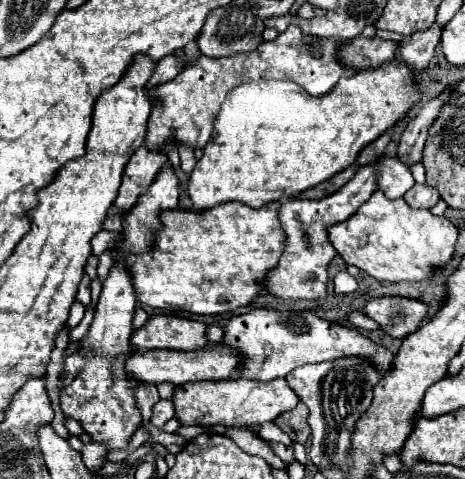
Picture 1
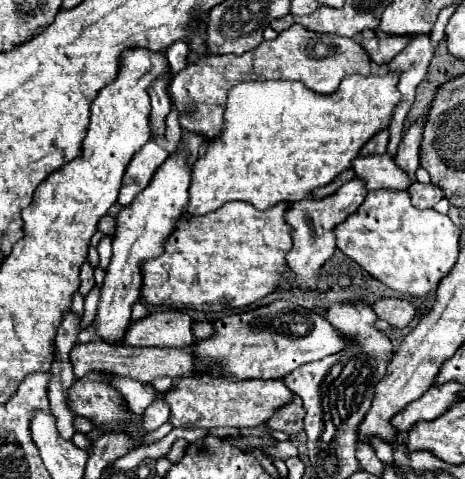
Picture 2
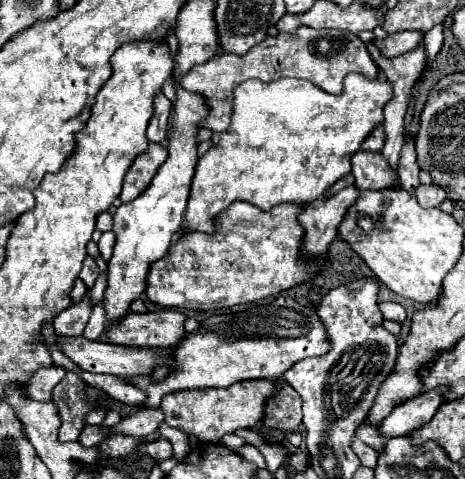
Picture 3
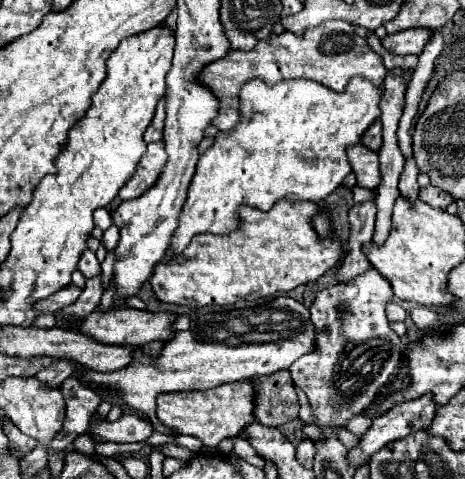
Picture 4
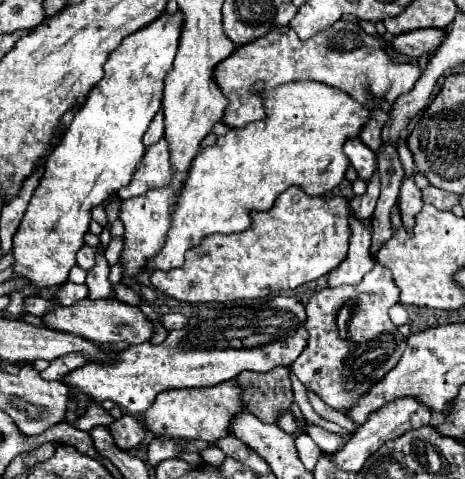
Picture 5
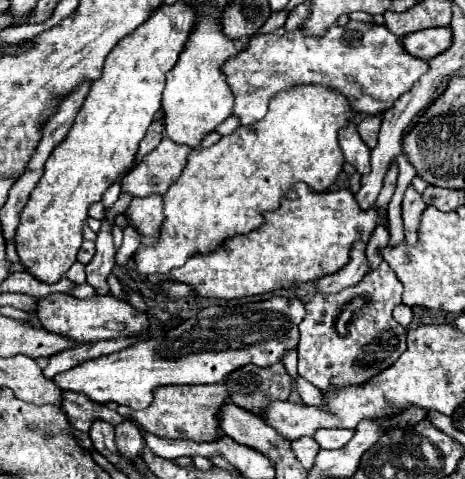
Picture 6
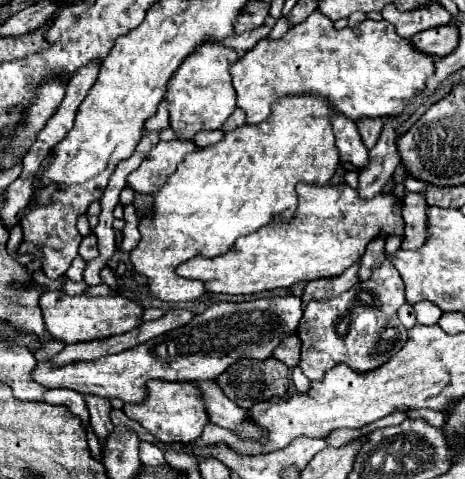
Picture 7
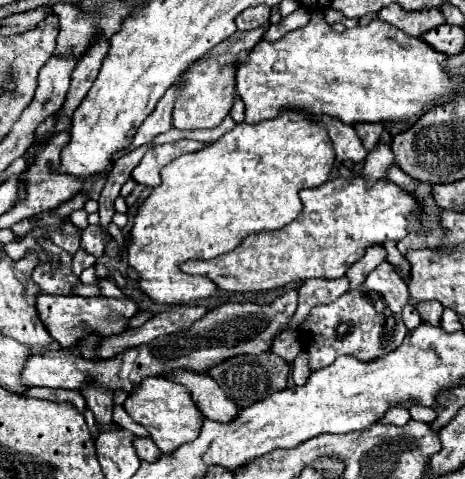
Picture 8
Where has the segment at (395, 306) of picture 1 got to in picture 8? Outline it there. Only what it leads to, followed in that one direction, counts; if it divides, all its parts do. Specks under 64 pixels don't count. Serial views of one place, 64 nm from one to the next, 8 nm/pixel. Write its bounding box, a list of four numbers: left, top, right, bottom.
[402,304,422,330]

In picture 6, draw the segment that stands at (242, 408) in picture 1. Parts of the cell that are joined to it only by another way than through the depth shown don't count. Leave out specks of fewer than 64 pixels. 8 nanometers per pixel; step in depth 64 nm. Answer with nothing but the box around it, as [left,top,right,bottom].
[118,384,228,440]

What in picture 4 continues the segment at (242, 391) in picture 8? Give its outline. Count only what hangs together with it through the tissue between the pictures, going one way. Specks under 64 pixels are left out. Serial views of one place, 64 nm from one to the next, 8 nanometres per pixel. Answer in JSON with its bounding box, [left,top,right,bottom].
[250,372,298,426]

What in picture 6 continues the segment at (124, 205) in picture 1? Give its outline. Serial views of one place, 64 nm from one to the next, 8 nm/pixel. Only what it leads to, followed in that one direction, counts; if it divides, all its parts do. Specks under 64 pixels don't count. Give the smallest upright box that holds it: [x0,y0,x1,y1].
[122,138,188,196]

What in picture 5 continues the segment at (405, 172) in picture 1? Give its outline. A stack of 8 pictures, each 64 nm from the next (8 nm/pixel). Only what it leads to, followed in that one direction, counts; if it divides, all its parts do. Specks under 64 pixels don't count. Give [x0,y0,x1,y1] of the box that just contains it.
[344,138,376,182]

